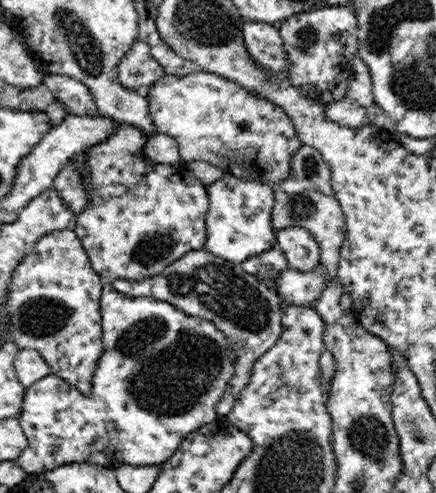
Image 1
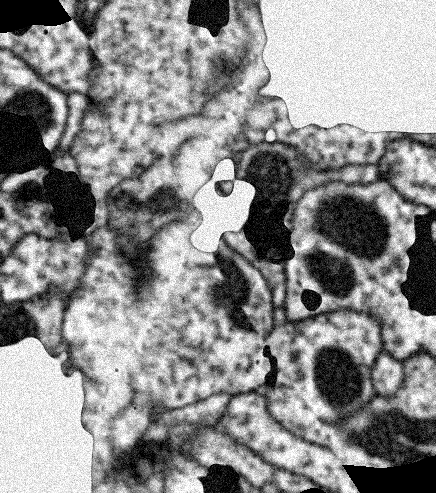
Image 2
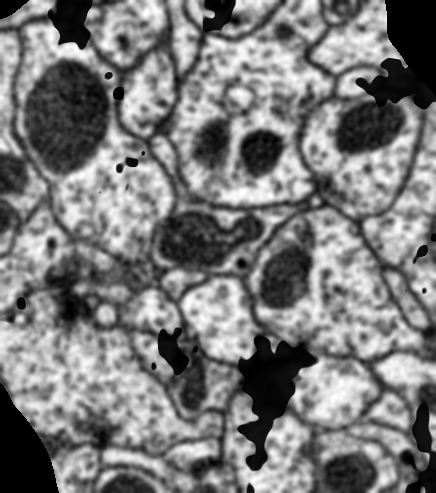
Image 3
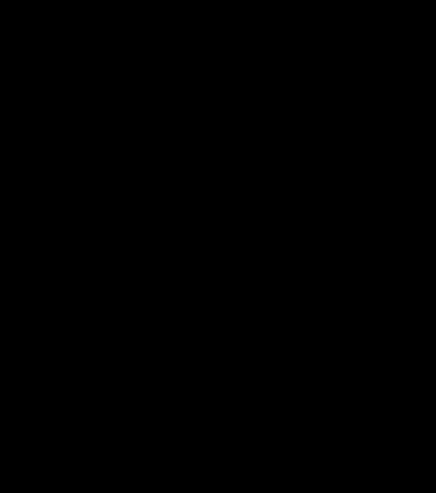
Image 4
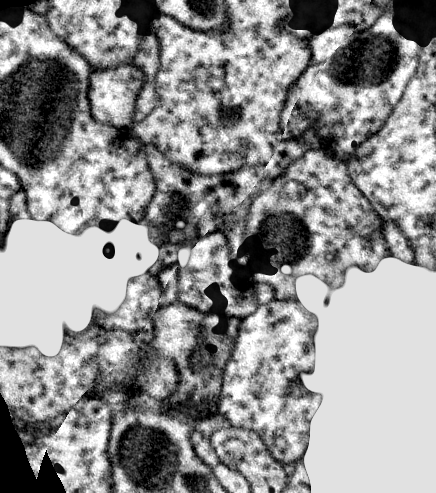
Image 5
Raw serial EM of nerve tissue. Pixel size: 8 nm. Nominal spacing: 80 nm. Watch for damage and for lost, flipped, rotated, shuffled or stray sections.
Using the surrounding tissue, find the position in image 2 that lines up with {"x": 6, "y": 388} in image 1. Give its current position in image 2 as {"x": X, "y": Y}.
{"x": 410, "y": 387}

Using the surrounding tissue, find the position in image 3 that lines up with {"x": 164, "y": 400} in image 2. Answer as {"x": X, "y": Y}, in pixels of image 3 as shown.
{"x": 395, "y": 321}

